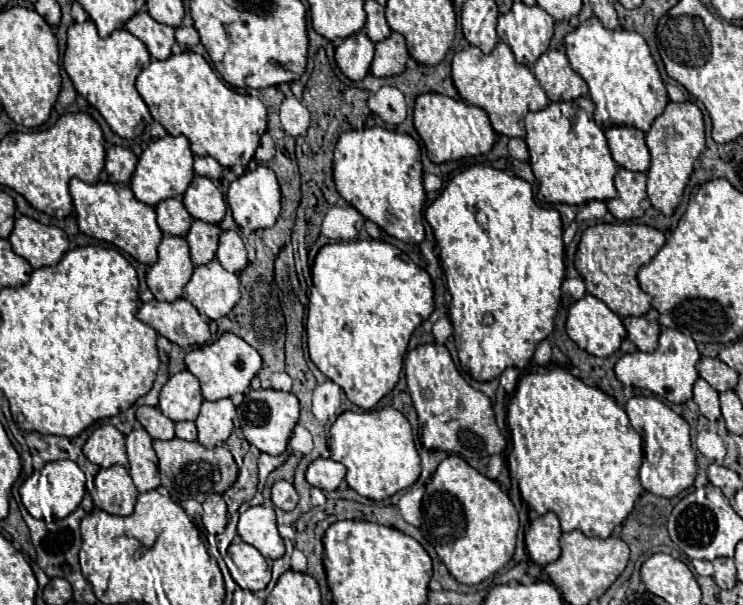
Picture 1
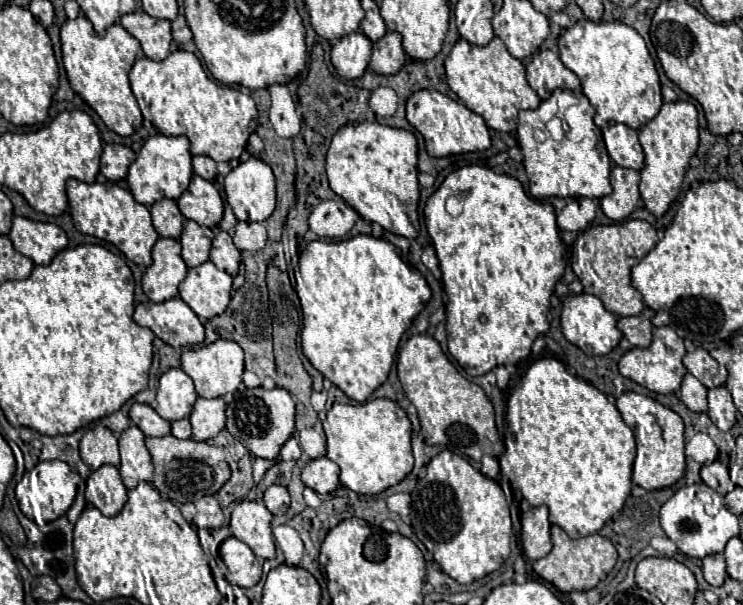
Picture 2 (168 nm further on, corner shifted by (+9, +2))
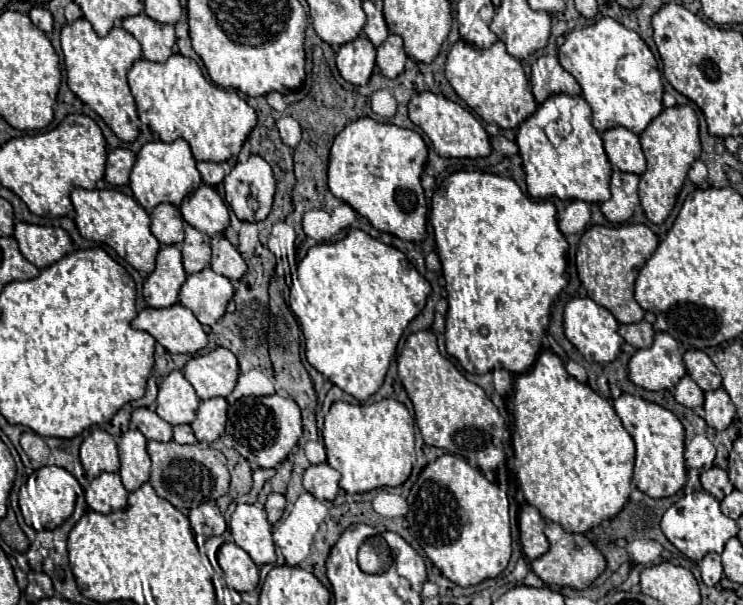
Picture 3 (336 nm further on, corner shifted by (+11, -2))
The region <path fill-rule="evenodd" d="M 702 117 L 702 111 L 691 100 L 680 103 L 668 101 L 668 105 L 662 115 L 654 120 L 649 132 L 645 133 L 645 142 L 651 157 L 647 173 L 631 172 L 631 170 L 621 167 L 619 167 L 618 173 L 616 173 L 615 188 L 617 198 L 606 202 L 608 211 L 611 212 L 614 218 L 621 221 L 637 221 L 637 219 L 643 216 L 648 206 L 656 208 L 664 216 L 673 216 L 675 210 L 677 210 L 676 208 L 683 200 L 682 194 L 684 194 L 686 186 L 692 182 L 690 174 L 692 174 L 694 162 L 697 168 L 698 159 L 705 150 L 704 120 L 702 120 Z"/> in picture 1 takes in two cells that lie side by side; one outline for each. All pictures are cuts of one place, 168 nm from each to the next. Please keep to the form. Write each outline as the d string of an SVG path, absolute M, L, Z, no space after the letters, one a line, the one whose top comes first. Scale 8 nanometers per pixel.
M691 100L685 102L671 102L668 101L666 109L662 115L654 120L649 132L645 133L645 142L650 151L651 163L649 170L647 170L647 196L648 204L656 208L664 216L673 216L678 205L683 200L684 190L686 186L692 182L690 174L694 168L694 162L697 168L698 159L705 150L705 136L704 136L704 120L700 108Z
M619 167L615 177L617 198L606 202L608 211L617 220L637 221L649 206L647 173L631 172Z

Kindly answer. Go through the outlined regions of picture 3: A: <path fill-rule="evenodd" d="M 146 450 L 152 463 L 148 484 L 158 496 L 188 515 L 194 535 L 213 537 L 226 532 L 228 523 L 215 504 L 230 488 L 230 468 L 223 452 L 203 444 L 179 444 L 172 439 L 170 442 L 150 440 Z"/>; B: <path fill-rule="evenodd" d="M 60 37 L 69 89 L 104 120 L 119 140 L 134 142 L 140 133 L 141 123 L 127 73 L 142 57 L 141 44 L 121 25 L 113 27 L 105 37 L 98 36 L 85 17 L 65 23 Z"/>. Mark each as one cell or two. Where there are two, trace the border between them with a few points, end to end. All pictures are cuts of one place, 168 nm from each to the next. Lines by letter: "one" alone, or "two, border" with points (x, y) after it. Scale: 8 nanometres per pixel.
A: two, border (214, 502), (204, 501), (186, 513)
B: one

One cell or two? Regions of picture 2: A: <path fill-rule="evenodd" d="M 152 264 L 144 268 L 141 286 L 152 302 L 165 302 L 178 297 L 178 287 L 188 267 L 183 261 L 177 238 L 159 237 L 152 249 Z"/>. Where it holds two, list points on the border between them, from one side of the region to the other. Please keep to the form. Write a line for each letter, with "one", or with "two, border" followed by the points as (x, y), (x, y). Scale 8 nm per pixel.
A: one

